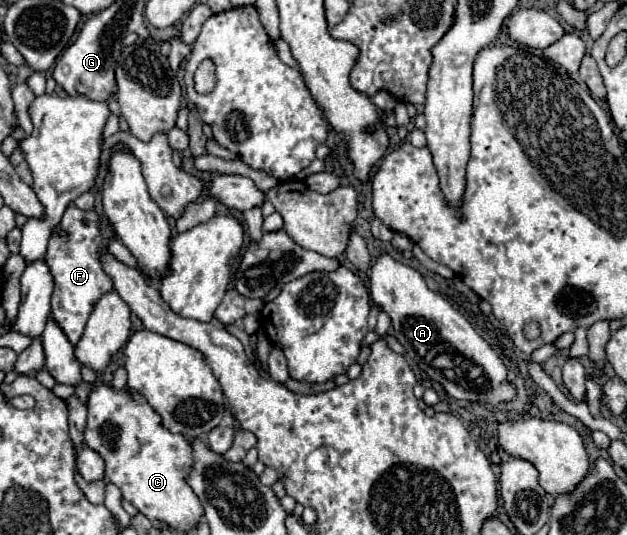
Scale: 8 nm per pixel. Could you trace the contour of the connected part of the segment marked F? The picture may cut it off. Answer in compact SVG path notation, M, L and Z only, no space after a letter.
M75 205L65 211L61 219L61 227L65 229L65 237L51 235L47 253L45 253L45 263L49 265L53 279L55 279L55 291L51 299L51 317L61 325L65 335L73 345L79 343L87 319L97 305L97 301L113 289L111 279L103 273L99 255L105 253L105 243L109 241L109 231L99 227L99 217L95 211L81 211Z

